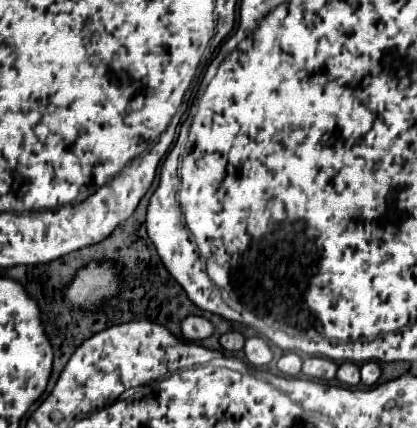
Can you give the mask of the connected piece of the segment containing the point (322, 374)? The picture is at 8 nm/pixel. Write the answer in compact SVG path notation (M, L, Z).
M306 357L304 365L302 365L302 373L312 379L330 381L336 377L336 371L338 371L338 363L324 359L324 357Z

